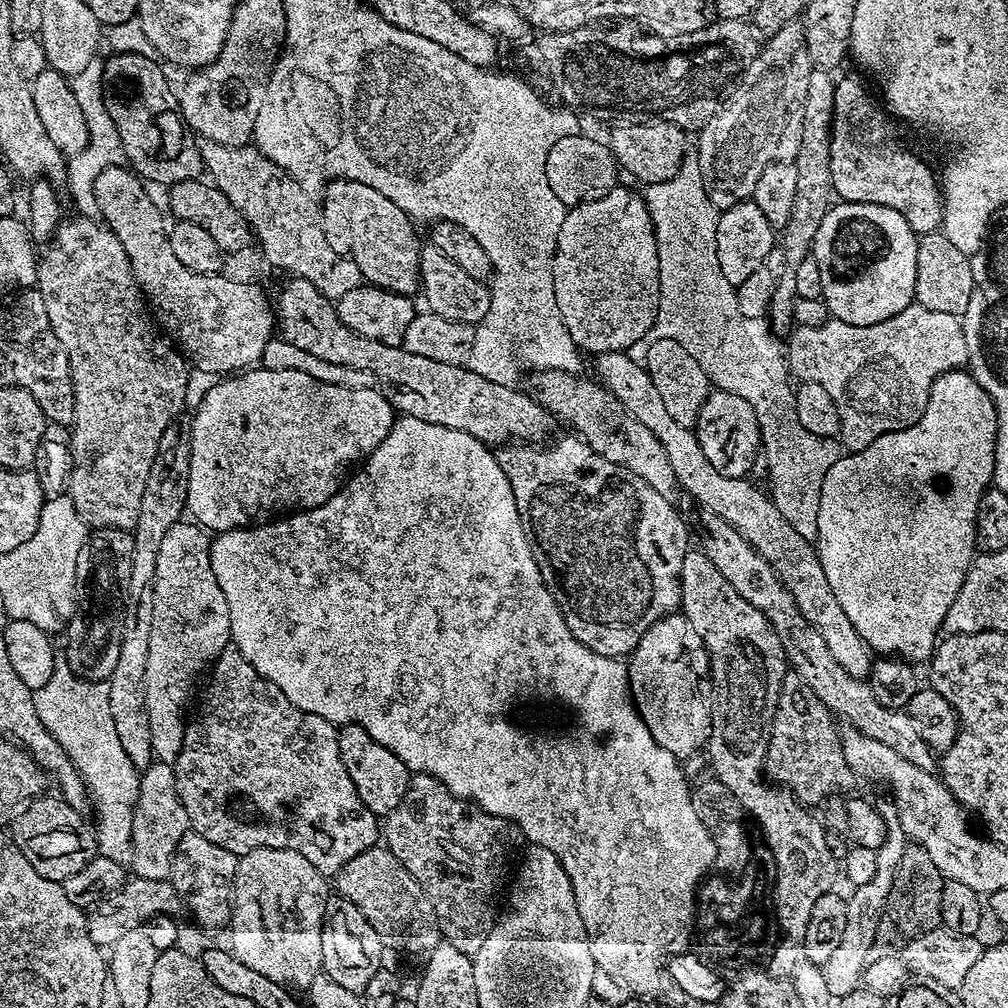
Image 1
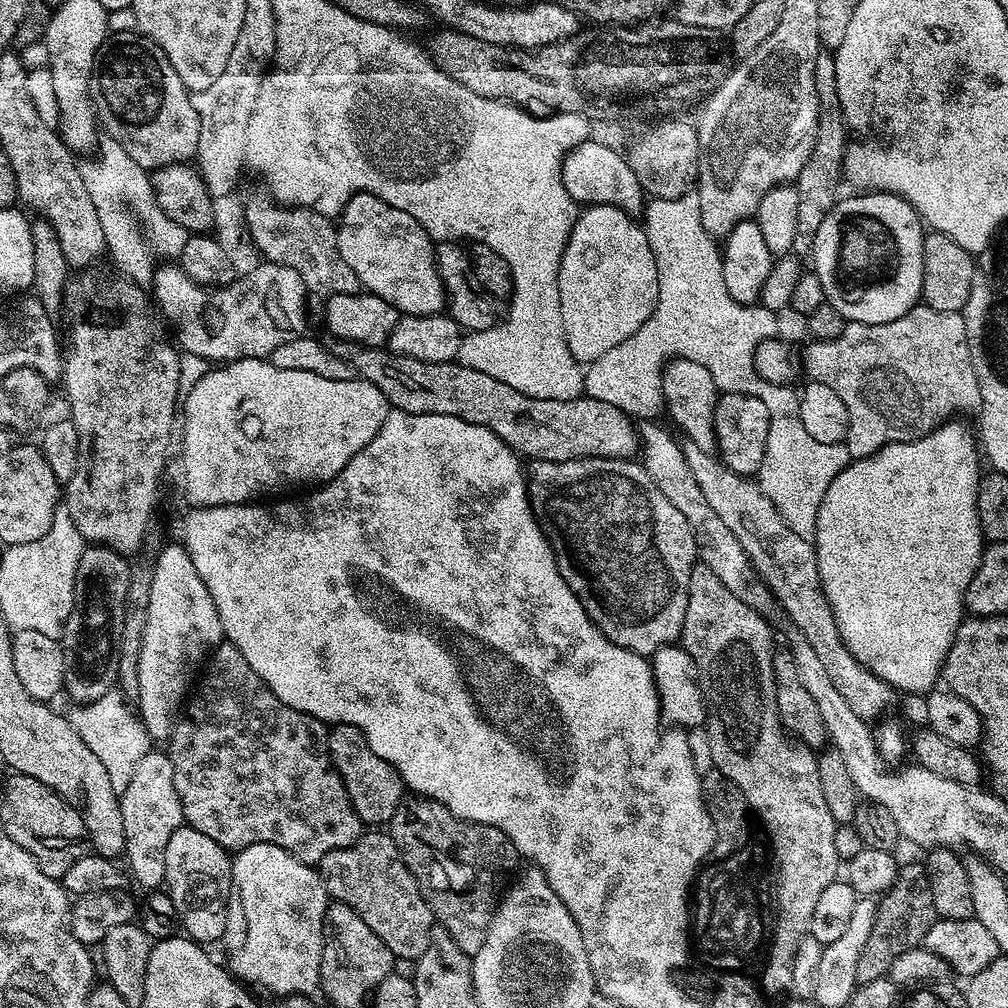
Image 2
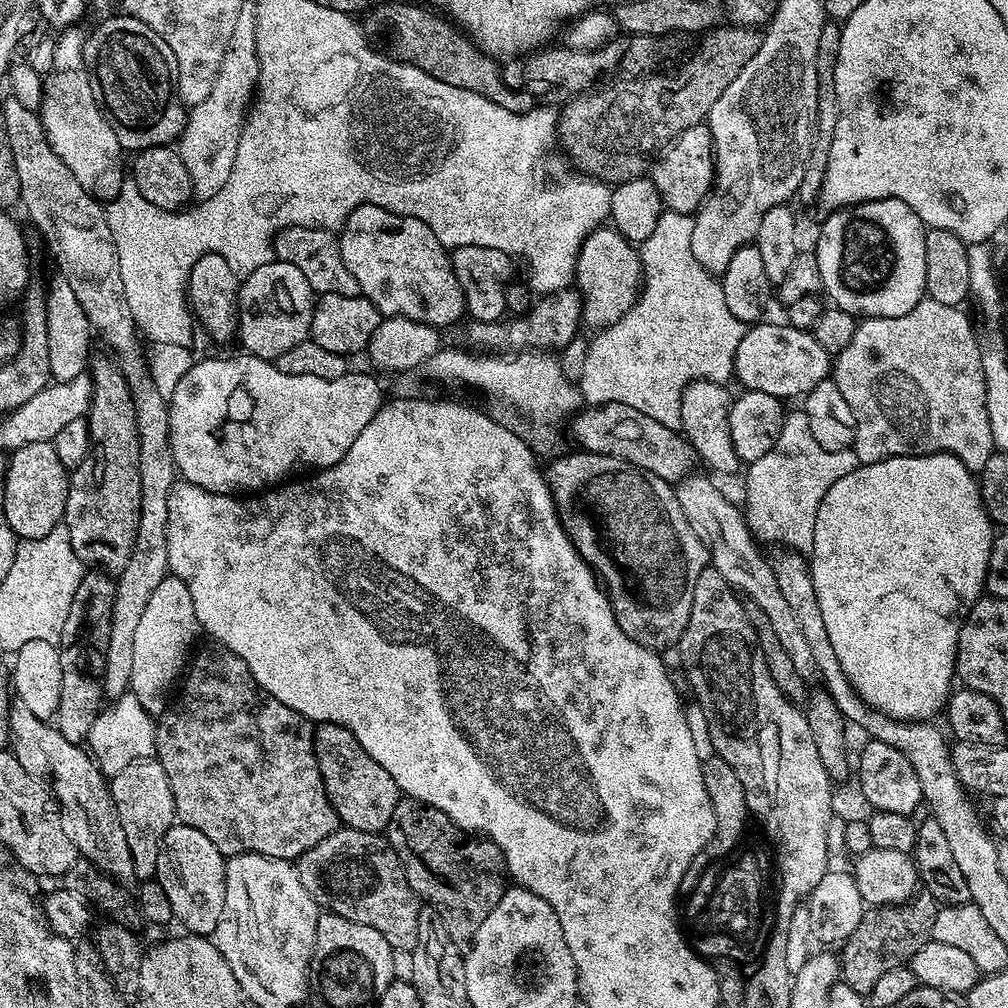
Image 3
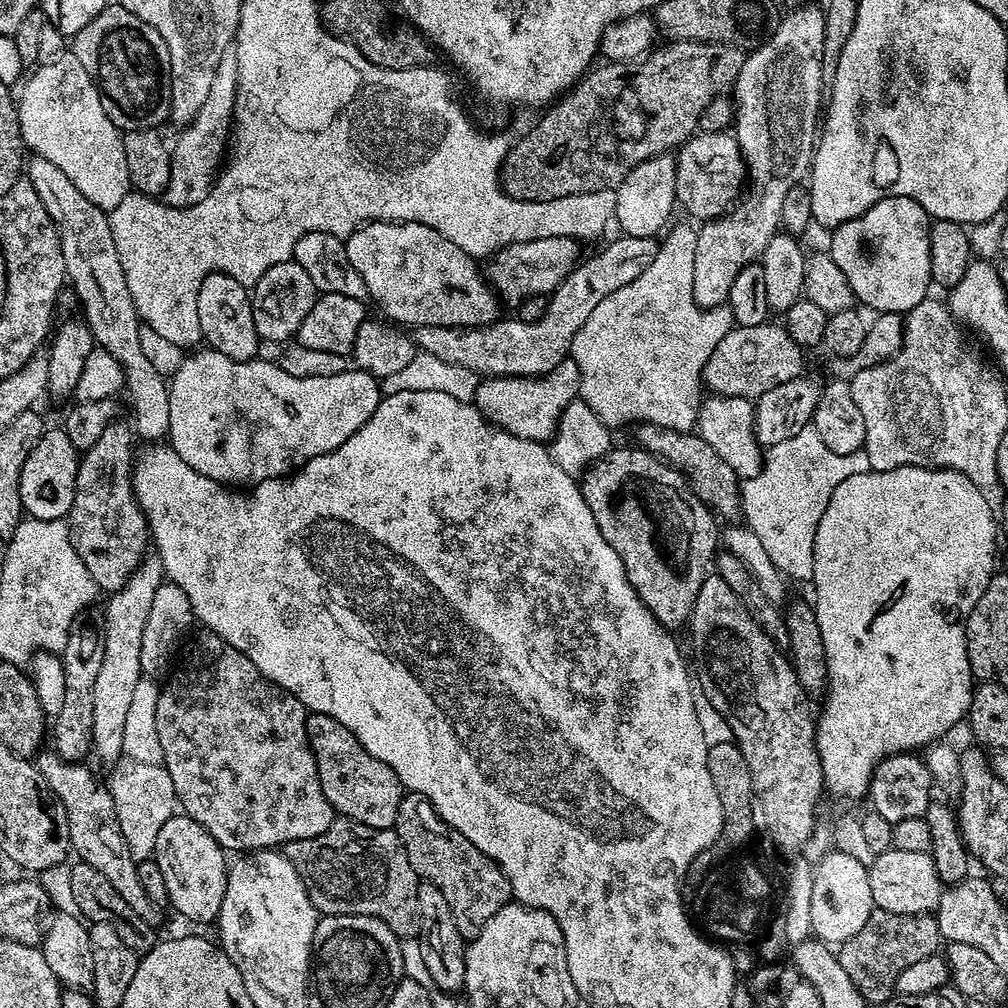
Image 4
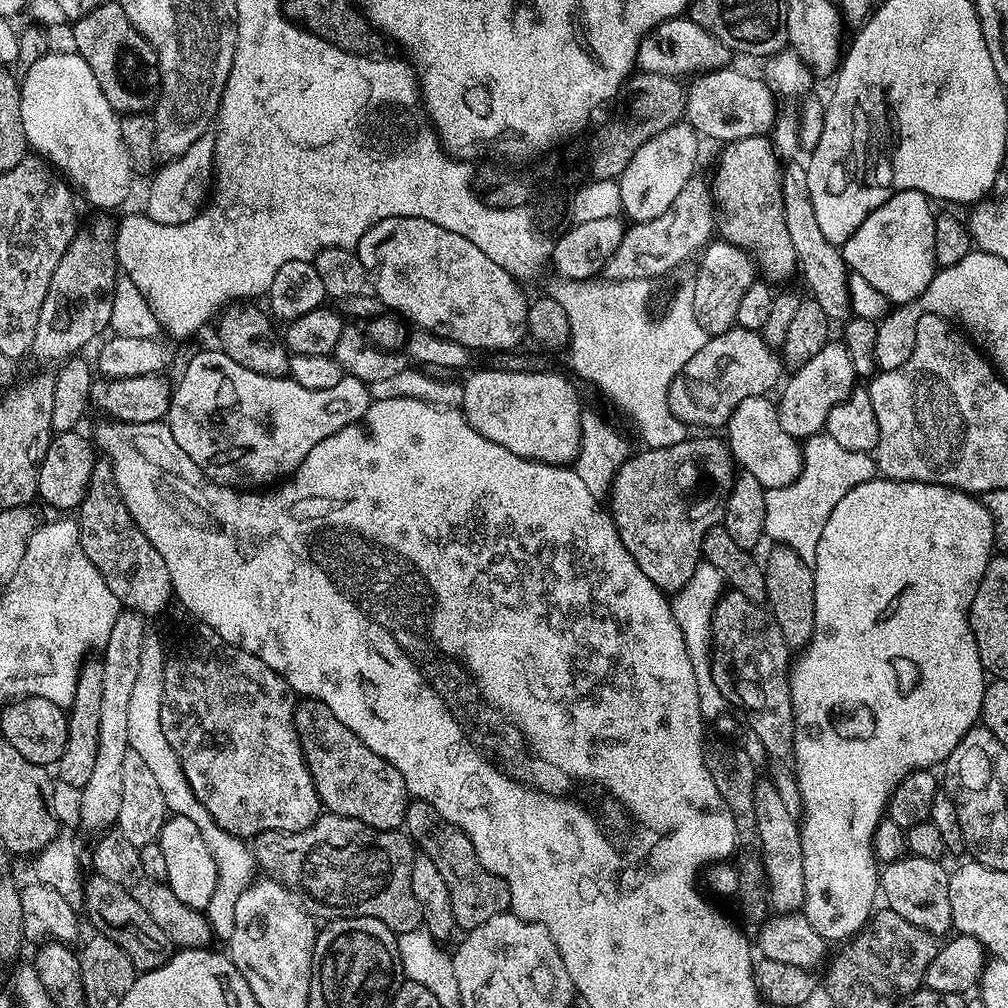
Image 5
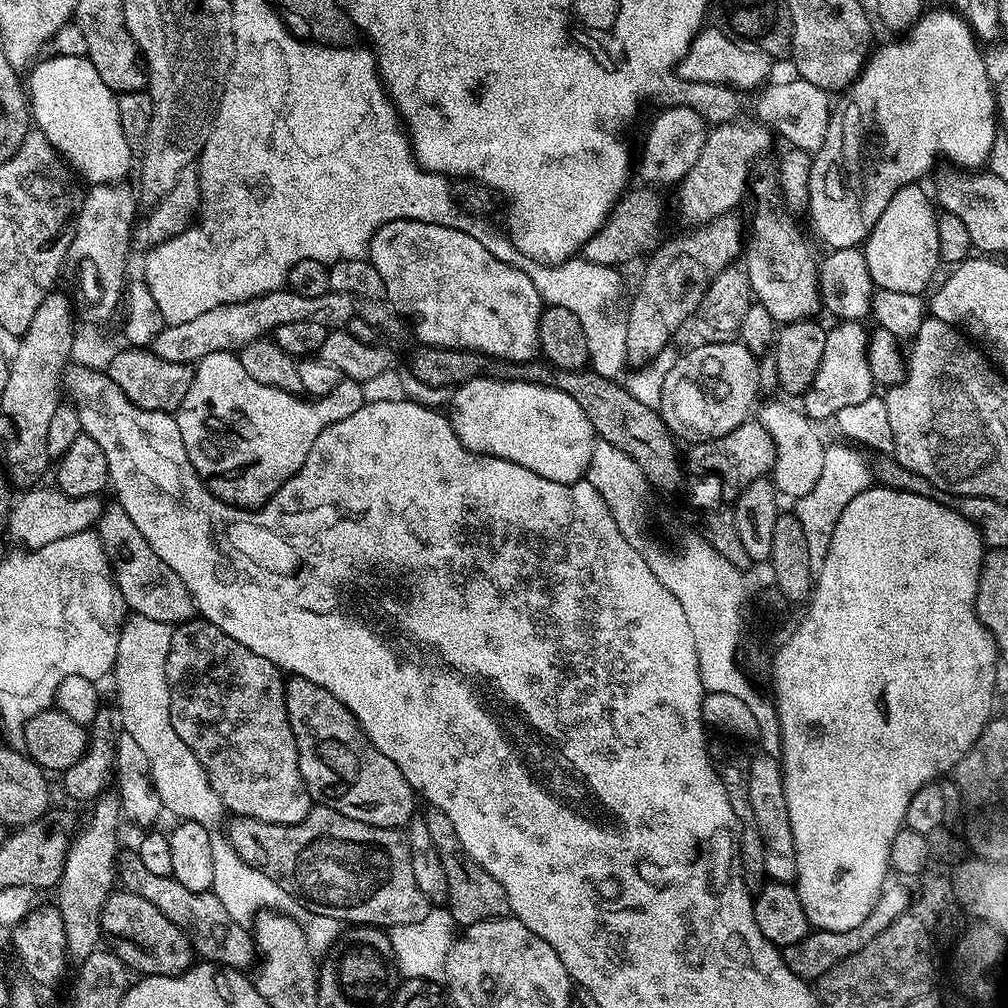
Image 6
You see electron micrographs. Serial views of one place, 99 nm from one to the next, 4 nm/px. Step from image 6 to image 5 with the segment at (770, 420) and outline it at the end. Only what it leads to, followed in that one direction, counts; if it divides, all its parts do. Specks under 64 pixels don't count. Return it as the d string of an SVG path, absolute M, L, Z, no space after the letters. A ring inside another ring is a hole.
M767 395L742 398L726 425L726 443L733 461L743 471L754 474L764 489L784 488L798 478L802 463L801 445L778 422L775 403Z

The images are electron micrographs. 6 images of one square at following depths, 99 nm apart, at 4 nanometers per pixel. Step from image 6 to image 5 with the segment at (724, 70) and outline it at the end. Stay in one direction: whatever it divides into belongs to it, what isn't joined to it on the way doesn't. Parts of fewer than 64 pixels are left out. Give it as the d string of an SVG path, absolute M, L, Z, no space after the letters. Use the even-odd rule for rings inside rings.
M673 18L662 22L644 37L636 54L636 64L642 72L685 78L690 72L701 74L717 68L727 68L731 61L728 59L733 59L733 56L732 49L718 42L714 34L702 30L702 26L698 26L691 18Z

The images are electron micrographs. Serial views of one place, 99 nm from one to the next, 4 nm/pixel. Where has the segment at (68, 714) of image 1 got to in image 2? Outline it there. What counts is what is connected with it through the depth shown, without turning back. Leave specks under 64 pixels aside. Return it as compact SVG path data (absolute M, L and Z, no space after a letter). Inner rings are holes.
M118 690L107 692L102 698L83 706L73 707L70 719L74 730L94 750L94 755L106 766L106 774L110 774L110 782L117 794L124 792L134 774L134 766L142 762L146 753L153 751L154 741L143 724L135 715L128 716L124 694Z

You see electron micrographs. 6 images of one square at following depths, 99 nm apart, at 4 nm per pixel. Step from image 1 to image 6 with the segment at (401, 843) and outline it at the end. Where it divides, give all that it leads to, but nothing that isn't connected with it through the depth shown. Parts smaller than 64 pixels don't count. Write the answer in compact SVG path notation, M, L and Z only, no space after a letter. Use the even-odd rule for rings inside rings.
M429 807L428 813L423 813L423 820L430 830L430 839L434 841L434 850L438 850L438 858L442 858L442 870L446 874L446 886L448 887L448 899L446 901L447 911L451 912L452 919L457 925L467 926L477 924L483 920L498 920L509 915L508 895L506 890L498 883L493 876L486 874L478 862L474 862L466 854L466 850L458 842L458 834L454 834L454 826L446 814L439 812L437 808Z

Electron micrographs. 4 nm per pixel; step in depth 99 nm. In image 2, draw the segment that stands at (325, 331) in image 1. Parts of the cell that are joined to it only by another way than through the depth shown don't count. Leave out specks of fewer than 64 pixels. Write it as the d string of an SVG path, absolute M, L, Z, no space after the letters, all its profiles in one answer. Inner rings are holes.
M333 339L330 347L338 358L342 358L342 362L352 367L353 373L359 379L378 386L378 390L382 390L382 394L393 409L414 414L450 414L450 418L462 418L467 424L486 426L486 430L490 430L502 442L509 444L517 454L529 461L566 462L582 460L586 456L623 460L635 457L641 447L637 425L633 423L627 412L623 412L618 406L610 406L610 402L594 400L587 394L570 401L527 397L526 394L519 393L504 382L496 381L487 374L457 362L451 364L418 362L418 358L406 358L399 356L397 352L389 352L387 347L367 348L364 344L352 344L349 340Z

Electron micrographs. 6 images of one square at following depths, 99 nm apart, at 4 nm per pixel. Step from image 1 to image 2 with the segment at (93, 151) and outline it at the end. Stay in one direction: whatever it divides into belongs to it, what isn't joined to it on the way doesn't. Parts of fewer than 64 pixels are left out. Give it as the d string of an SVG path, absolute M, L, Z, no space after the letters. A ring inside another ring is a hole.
M104 134L98 140L100 160L93 164L84 164L82 171L86 182L86 194L90 194L90 202L94 202L94 210L98 212L98 222L102 222L102 234L106 238L106 252L121 268L127 279L141 285L147 285L153 279L154 263L148 257L142 241L136 237L136 224L124 213L124 204L136 215L138 223L144 227L144 236L148 244L160 256L179 257L180 251L186 246L189 231L178 222L168 220L166 214L158 206L150 187L150 176L145 168L138 166L114 138Z

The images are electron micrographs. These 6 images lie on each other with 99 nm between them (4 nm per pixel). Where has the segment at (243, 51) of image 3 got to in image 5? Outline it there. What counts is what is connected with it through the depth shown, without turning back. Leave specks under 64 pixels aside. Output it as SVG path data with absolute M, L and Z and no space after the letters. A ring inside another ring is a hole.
M206 131L182 155L171 157L155 169L152 185L148 188L147 216L159 224L185 224L193 220L209 203L215 166L216 138L211 131Z

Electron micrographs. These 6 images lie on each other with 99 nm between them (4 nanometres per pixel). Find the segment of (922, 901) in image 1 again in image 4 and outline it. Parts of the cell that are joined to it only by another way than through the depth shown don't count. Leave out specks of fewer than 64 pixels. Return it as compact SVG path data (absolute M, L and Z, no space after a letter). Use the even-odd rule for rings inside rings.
M874 910L870 918L866 918L866 926L862 926L854 938L839 945L838 955L842 970L850 974L850 982L858 986L864 1001L869 1006L876 1006L887 1005L893 999L898 976L906 966L937 955L941 948L942 937L935 915L890 914Z

